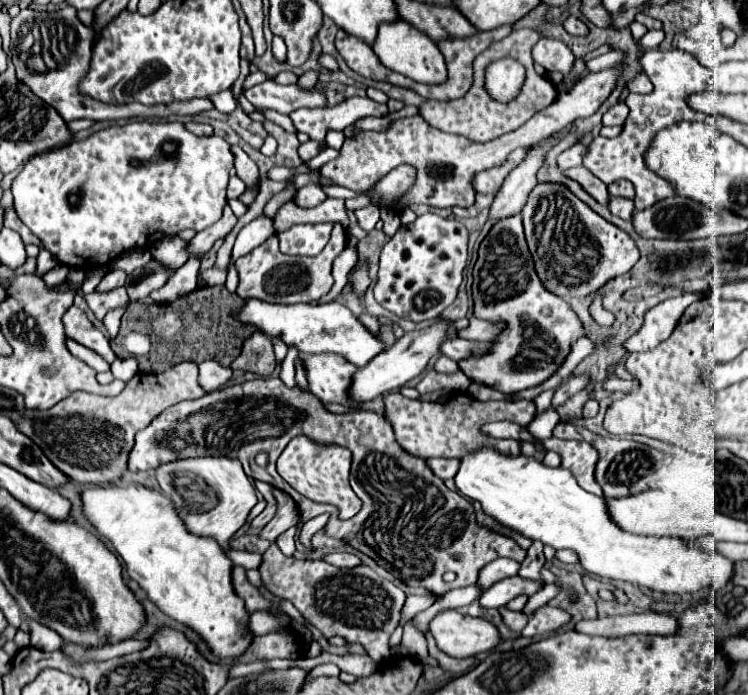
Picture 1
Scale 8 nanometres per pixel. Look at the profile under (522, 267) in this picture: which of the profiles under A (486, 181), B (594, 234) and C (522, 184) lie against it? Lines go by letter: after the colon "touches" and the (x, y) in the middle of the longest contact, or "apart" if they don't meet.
A: apart
B: touches (533, 262)
C: touches (508, 216)

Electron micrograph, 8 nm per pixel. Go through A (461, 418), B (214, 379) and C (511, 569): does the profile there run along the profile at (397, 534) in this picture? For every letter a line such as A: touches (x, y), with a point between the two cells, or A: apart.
A: touches (398, 442)
B: touches (216, 389)
C: touches (506, 557)

